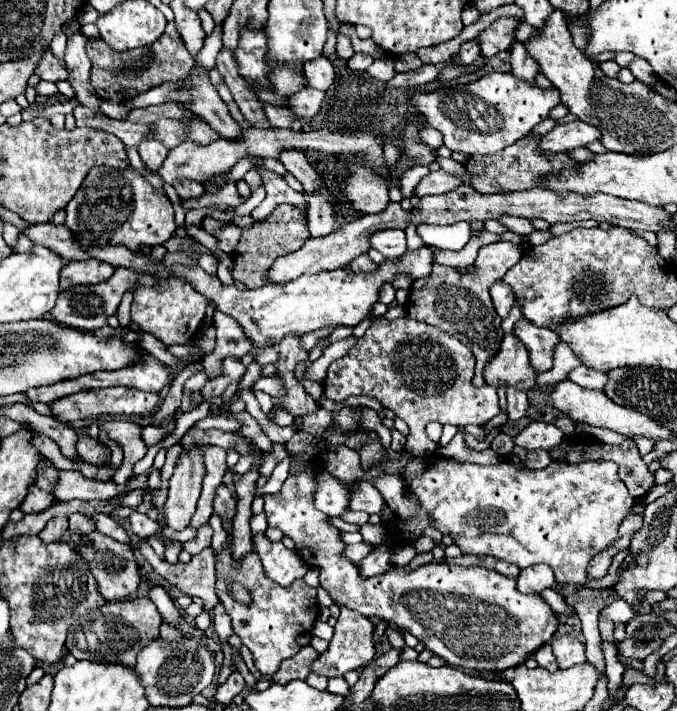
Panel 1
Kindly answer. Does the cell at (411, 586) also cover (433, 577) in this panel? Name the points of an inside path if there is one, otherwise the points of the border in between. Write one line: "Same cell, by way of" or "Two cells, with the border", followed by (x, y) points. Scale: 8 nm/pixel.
Same cell, by way of (433, 579)

